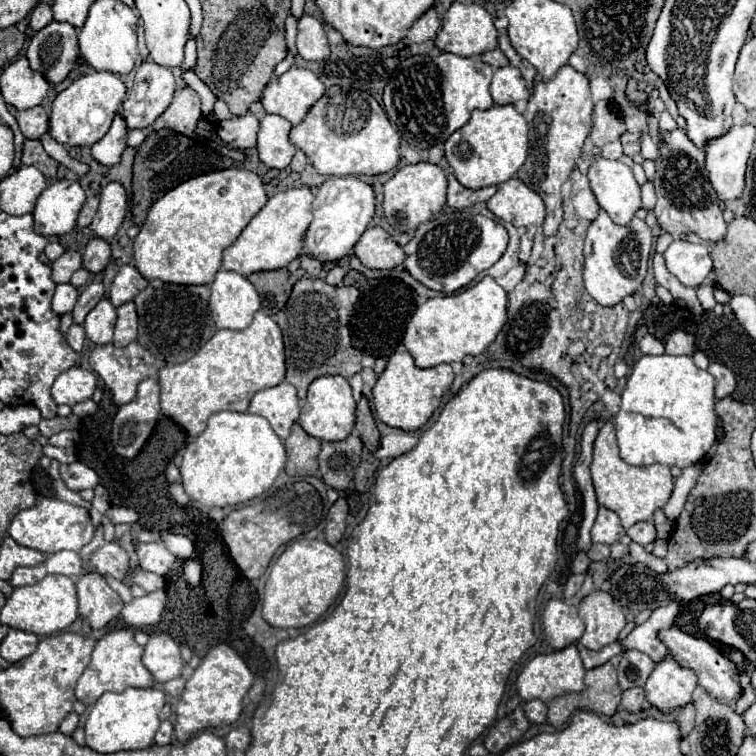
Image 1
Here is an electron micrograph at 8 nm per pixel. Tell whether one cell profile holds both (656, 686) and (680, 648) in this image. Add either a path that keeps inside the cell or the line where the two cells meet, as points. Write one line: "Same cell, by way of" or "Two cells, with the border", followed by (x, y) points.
Two cells, with the border (670, 655), (679, 666), (693, 670), (697, 675), (698, 685)

